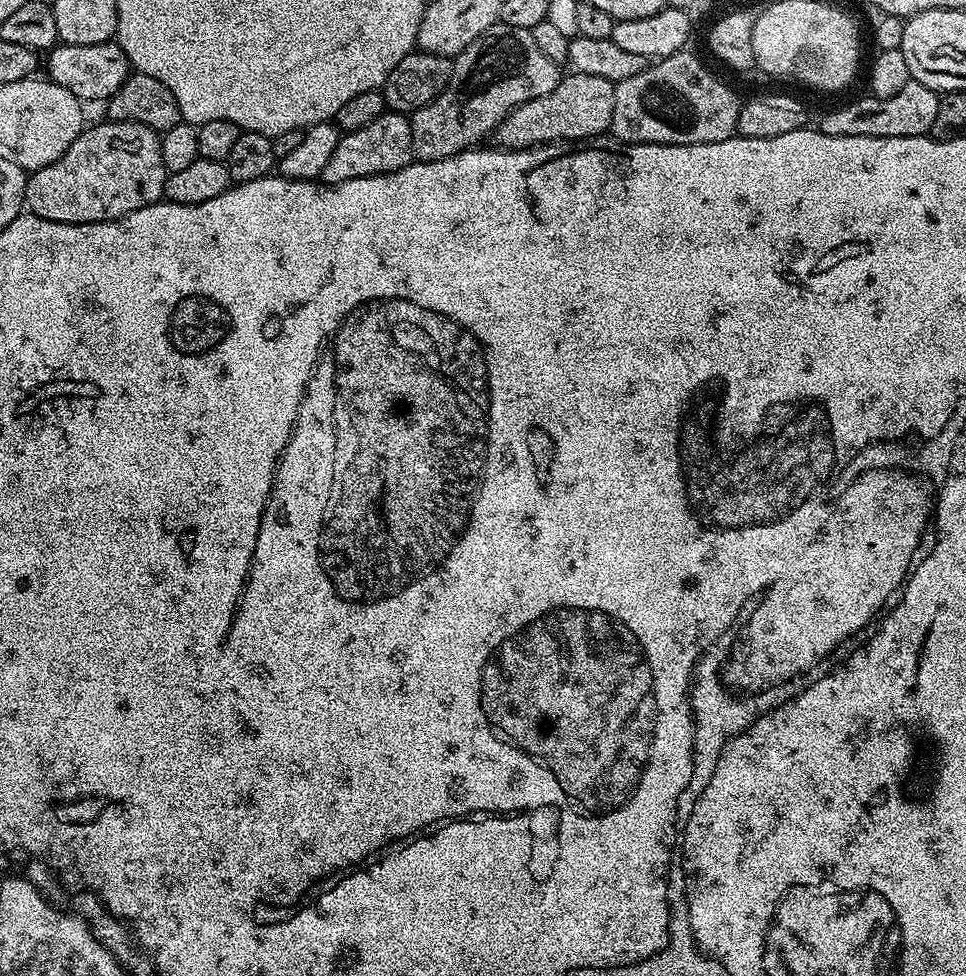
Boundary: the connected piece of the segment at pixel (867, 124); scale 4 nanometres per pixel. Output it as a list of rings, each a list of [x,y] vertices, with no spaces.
[[[910,79],[898,94],[890,98],[878,98],[865,94],[853,104],[844,104],[828,112],[818,123],[819,131],[831,136],[881,136],[882,138],[906,138],[907,136],[929,135],[938,115],[940,96],[934,90]]]

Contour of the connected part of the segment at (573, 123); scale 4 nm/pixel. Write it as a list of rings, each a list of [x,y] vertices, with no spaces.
[[[572,72],[571,74],[565,75],[558,86],[554,86],[554,90],[550,90],[550,94],[542,94],[542,98],[534,98],[530,102],[526,102],[522,106],[518,106],[512,113],[505,118],[500,124],[498,129],[498,137],[505,149],[515,150],[517,148],[540,148],[545,146],[544,144],[552,144],[555,140],[584,140],[580,142],[588,142],[591,136],[600,136],[603,132],[607,133],[612,126],[612,115],[614,114],[614,90],[616,86],[611,84],[606,78],[598,78],[595,74],[582,74],[581,72]]]

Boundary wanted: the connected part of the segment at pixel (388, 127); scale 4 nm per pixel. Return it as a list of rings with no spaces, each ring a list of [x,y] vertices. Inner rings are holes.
[[[385,110],[370,126],[362,126],[362,130],[343,133],[334,150],[334,155],[326,162],[319,179],[325,184],[341,184],[354,178],[370,178],[371,176],[386,176],[389,172],[402,170],[407,164],[413,163],[414,142],[412,141],[412,122],[405,113]]]

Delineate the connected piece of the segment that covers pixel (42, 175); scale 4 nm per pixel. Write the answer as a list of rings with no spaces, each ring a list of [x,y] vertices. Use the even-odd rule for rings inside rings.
[[[103,123],[85,127],[57,161],[27,177],[24,203],[31,215],[59,224],[97,224],[142,210],[163,197],[169,172],[162,162],[160,136],[141,124]]]

